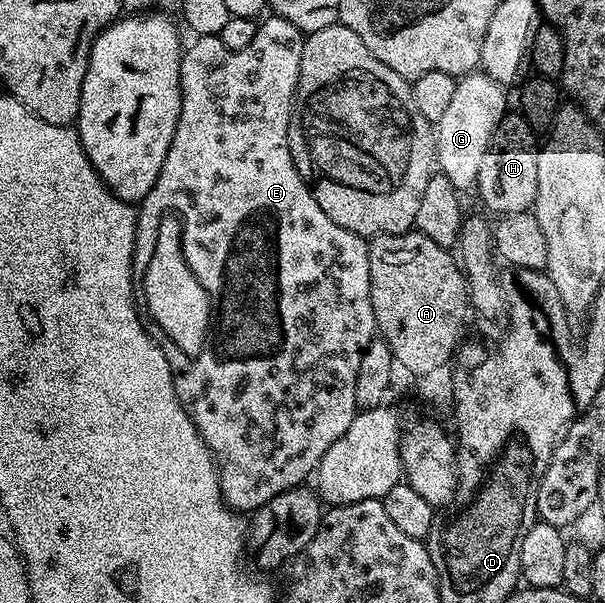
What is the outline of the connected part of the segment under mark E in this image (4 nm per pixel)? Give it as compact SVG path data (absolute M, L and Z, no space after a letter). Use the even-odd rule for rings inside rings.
M268 16L264 23L259 23L254 40L246 44L246 48L231 50L226 48L226 44L222 44L219 36L200 36L189 50L187 47L183 51L180 60L182 108L174 140L166 152L166 160L162 164L162 172L154 191L154 198L168 202L167 209L179 218L183 226L181 248L185 259L211 302L210 333L201 348L200 366L196 366L196 374L204 374L204 378L200 378L204 386L196 390L196 386L192 386L192 378L188 378L188 382L184 382L184 390L178 391L176 395L184 403L200 439L212 453L212 461L216 463L220 476L220 495L224 497L224 505L237 512L254 512L262 504L274 500L274 496L301 485L305 481L304 477L307 474L309 477L315 471L326 448L330 448L330 444L334 444L334 440L338 440L338 436L342 436L342 432L350 428L358 413L358 368L362 364L366 348L378 334L370 300L368 242L361 235L334 224L334 220L330 220L330 216L326 216L326 212L318 208L318 200L312 195L309 183L304 183L304 178L292 159L292 146L288 143L287 134L288 129L291 131L294 126L294 103L296 86L300 82L304 40L305 35L294 24L290 24L290 20Z

